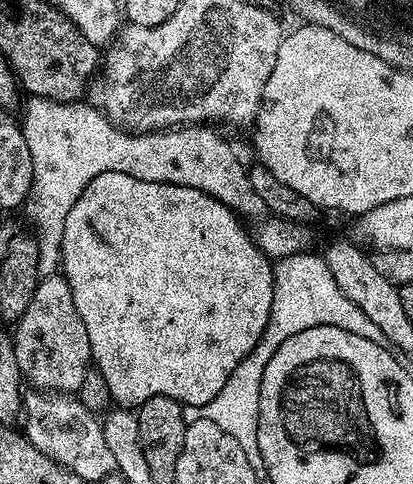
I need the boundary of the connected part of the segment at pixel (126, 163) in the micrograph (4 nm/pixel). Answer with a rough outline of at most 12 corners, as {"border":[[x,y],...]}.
{"border":[[30,95],[19,119],[42,276],[99,173],[266,214],[209,125],[138,135],[96,106]]}

